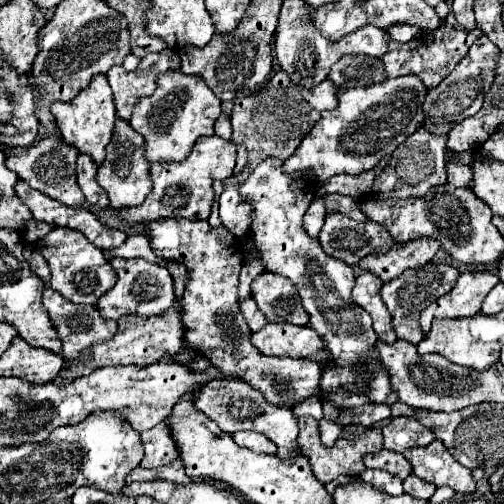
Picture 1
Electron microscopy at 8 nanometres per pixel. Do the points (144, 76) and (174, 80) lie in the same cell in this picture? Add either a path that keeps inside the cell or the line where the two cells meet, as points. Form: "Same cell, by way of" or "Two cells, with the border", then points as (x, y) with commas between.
Two cells, with the border (129, 120), (137, 101), (141, 97), (152, 95), (152, 92), (155, 91), (156, 76), (170, 70), (180, 70)

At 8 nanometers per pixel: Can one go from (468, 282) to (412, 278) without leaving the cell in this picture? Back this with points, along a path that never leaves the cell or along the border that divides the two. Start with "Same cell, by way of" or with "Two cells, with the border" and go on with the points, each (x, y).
Two cells, with the border (424, 334), (419, 323), (422, 312), (427, 307), (430, 307), (431, 303), (435, 303), (439, 297), (451, 292), (451, 289), (456, 285), (460, 273)

